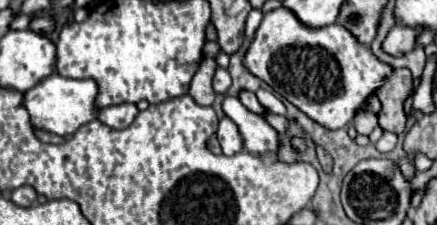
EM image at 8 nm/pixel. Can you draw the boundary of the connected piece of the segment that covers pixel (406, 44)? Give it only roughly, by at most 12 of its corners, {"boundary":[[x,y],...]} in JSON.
{"boundary":[[394,26],[382,50],[402,56],[416,46],[420,30]]}

